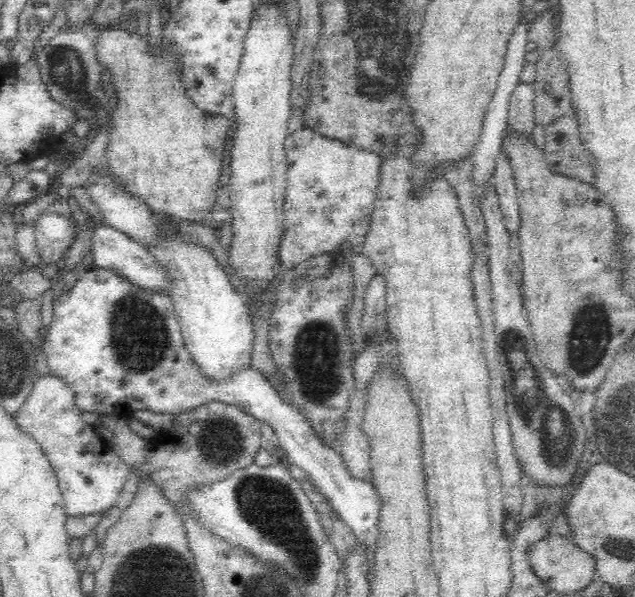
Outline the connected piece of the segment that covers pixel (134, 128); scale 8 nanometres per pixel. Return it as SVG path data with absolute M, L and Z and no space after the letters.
M114 33L105 35L103 37L103 43L99 43L99 60L102 65L107 65L111 68L113 76L116 76L116 90L118 105L113 115L111 115L111 133L110 142L107 148L107 158L109 165L109 175L111 176L112 183L114 183L125 196L129 198L135 198L135 202L139 202L139 206L149 207L153 213L157 213L161 219L168 219L171 221L191 221L191 223L197 223L197 225L209 225L210 227L216 227L217 223L213 219L213 211L217 207L217 187L221 187L221 173L223 171L223 161L225 161L225 145L227 145L227 139L231 133L227 133L227 129L231 129L231 121L229 117L214 115L212 113L200 110L191 98L187 97L185 89L178 77L178 70L173 64L174 58L171 55L164 54L158 62L153 64L152 59L148 57L146 50L148 49L148 41L145 38L141 38L139 35L130 33Z

